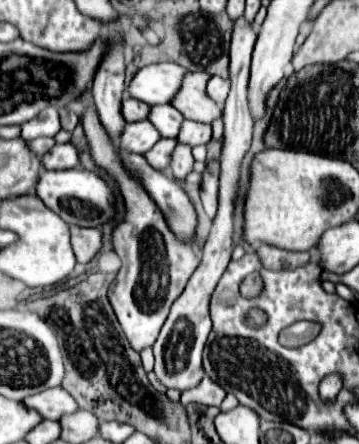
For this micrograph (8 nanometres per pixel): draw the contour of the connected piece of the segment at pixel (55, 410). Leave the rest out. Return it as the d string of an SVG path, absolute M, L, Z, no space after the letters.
M50 388L40 394L24 398L24 404L38 410L48 420L60 420L64 414L76 412L80 406L76 406L76 400L72 400L70 392L64 392L62 388Z

